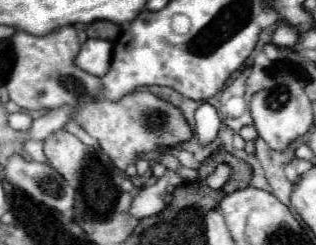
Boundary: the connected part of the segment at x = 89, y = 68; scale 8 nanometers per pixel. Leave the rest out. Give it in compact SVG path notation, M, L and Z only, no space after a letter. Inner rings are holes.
M87 38L81 44L81 50L73 62L77 68L81 68L93 76L103 76L109 70L111 52L113 52L111 42L99 40L99 38Z

